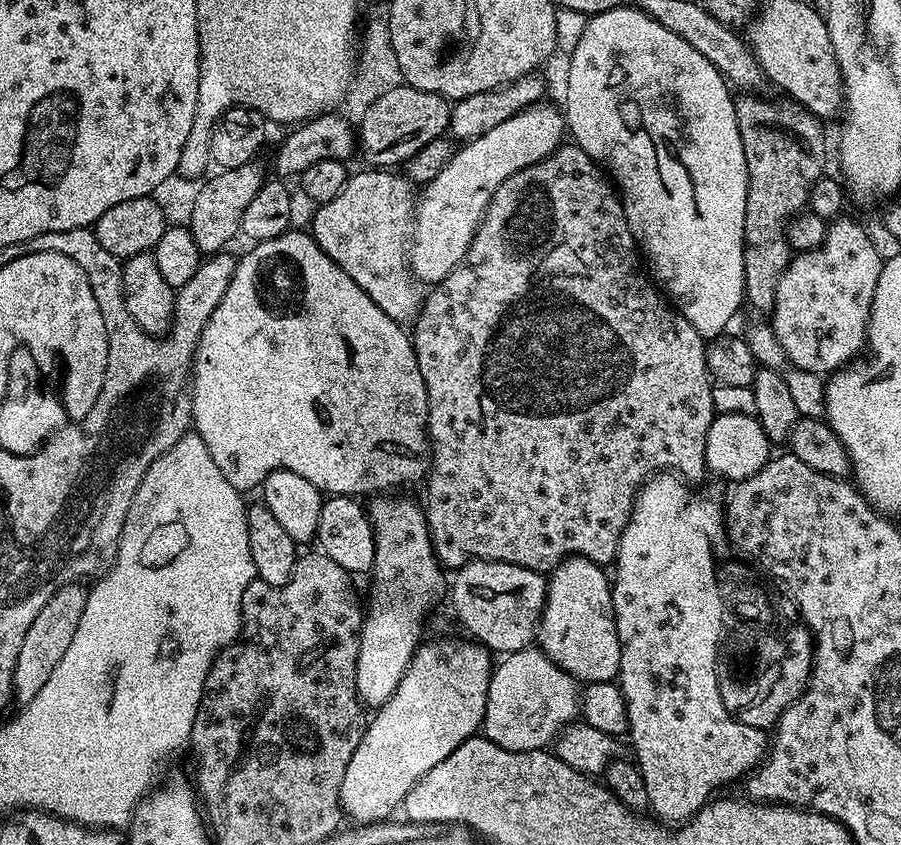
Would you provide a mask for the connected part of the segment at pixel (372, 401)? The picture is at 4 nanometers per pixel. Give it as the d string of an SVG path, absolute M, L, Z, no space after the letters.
M289 230L278 238L256 242L245 256L237 259L230 286L226 286L222 302L218 302L214 314L210 314L210 322L206 322L196 346L196 355L192 358L191 427L195 435L202 438L206 450L210 450L210 458L214 458L214 466L222 470L226 482L242 494L247 493L247 488L259 489L264 479L279 468L299 474L301 478L306 478L306 482L314 482L321 494L334 496L368 498L373 494L403 489L400 488L403 484L416 484L419 480L421 483L430 471L428 399L426 382L422 378L422 370L418 370L418 358L412 349L412 337L398 321L390 319L375 304L370 294L366 294L366 290L362 290L362 286L358 286L358 282L354 282L342 266L335 264L320 249L314 237L307 231L296 231Z

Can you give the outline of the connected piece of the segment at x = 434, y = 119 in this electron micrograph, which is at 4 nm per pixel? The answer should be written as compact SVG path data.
M402 83L378 98L358 120L359 155L364 155L372 163L369 165L380 170L403 165L414 154L418 154L426 142L441 139L448 132L451 113L449 101L443 96Z

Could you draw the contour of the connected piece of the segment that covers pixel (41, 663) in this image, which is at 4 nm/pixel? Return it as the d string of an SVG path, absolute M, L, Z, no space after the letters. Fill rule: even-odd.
M77 582L62 586L38 610L38 618L30 622L30 630L26 630L26 638L22 638L22 650L18 650L18 662L14 666L14 678L12 679L12 691L17 705L29 704L46 686L50 674L54 674L54 666L62 662L62 654L66 654L66 649L70 647L70 641L78 631L78 622L82 622L82 610L86 610L86 598L89 589L83 583Z

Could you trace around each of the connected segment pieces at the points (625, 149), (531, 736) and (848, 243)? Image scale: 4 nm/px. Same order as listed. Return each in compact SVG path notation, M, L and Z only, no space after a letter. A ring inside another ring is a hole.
M611 8L591 17L586 30L582 30L582 38L578 41L578 46L574 46L567 60L568 93L564 96L562 112L566 117L566 128L571 139L577 148L581 148L589 158L596 161L618 189L628 224L632 227L632 237L636 240L636 247L642 253L659 287L670 297L675 311L684 315L686 322L690 322L690 326L694 326L694 330L698 330L700 336L719 337L725 331L723 328L735 318L740 304L742 308L745 303L744 219L746 218L748 171L746 170L746 154L742 150L742 138L738 130L736 100L734 96L731 96L733 93L730 91L728 81L720 75L719 70L709 60L702 54L698 54L698 50L694 50L694 46L690 46L690 42L678 38L674 30L666 30L662 22L650 18L640 8Z
M536 646L507 653L501 660L504 661L501 664L499 661L492 669L488 687L488 692L496 692L496 736L488 740L511 752L539 752L547 749L563 729L580 716L581 685Z
M836 218L828 224L828 233L819 248L811 248L809 252L796 252L788 261L776 287L770 325L788 355L791 367L831 374L851 364L865 347L874 290L878 286L878 274L882 267L882 255L880 256L875 242L868 237L867 230L858 221L844 219Z

